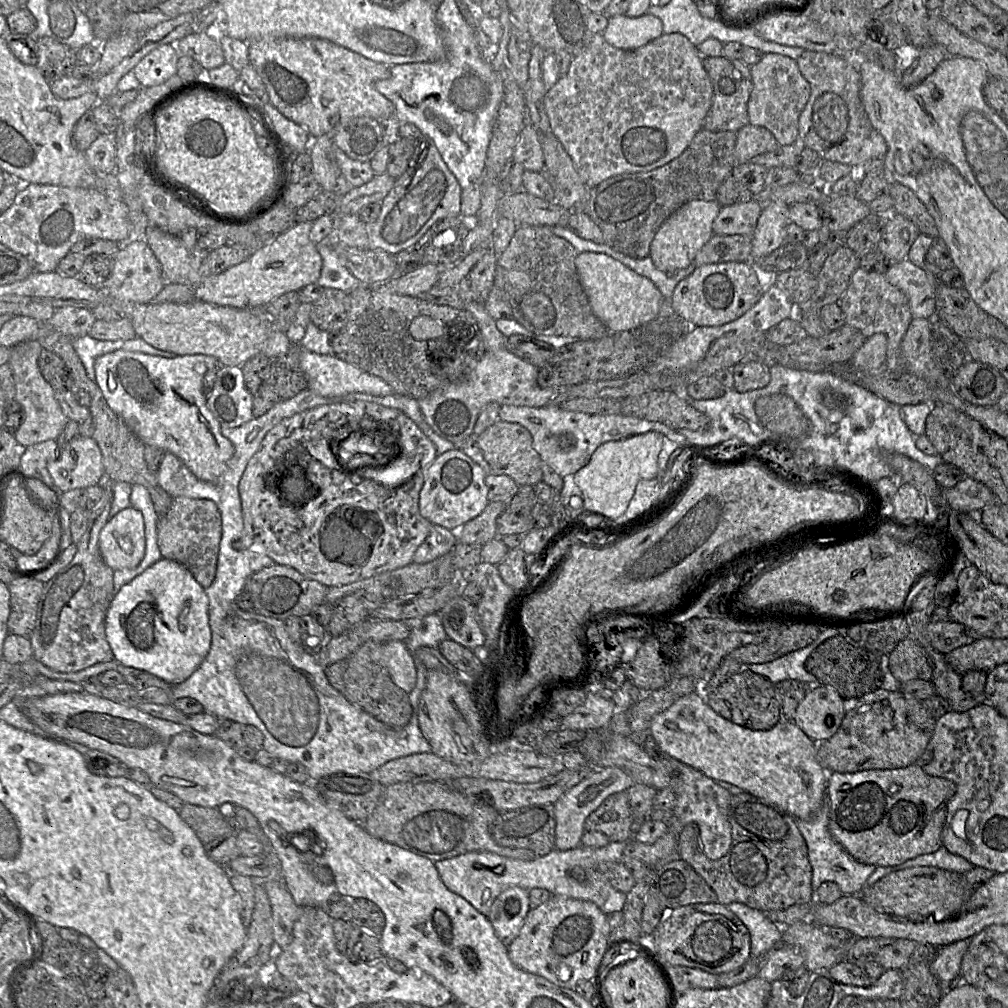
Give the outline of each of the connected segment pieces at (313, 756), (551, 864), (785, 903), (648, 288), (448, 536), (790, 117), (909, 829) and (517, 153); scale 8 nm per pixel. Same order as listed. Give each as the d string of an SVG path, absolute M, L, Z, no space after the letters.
M306 388L294 397L278 402L262 416L254 417L239 427L229 428L221 426L222 435L231 441L235 450L233 456L226 464L225 472L216 483L198 479L172 453L165 453L157 472L159 485L172 498L182 496L193 499L212 500L219 509L222 523L215 578L212 584L205 589L209 600L210 649L191 676L172 687L169 691L171 698L175 700L183 697L191 697L201 703L205 712L214 715L218 719L229 719L242 725L256 726L264 737L262 748L268 751L273 757L303 764L307 769L310 779L316 779L332 771L371 773L390 760L415 753L431 752L431 746L420 730L417 717L417 707L421 693L426 685L428 671L423 664L415 661L417 669L416 685L409 693L413 715L404 727L392 727L358 708L340 691L335 689L327 679L324 667L317 662L315 656L308 653L300 643L290 638L283 620L264 616L253 611L244 611L236 604L236 598L243 590L247 579L255 572L275 563L268 555L262 553L262 551L253 551L251 549L237 550L233 548L233 543L243 535L243 518L238 485L247 463L258 451L265 435L282 420L321 405L353 401L375 402L382 406L402 411L434 443L437 449L437 456L455 448L454 443L440 437L429 426L422 414L418 400L412 397L397 393L388 396L374 396L357 392L339 398L325 398Z
M610 842L603 847L588 847L579 845L576 848L561 851L553 849L548 854L536 857L533 860L518 860L504 857L487 851L473 851L461 854L452 858L438 860L434 862L438 870L441 880L446 887L466 899L477 911L487 916L492 903L497 896L509 887L520 887L525 890L534 888L543 888L549 891L552 895L565 896L574 899L581 899L593 902L602 912L609 914L614 911L621 911L626 902L626 894L614 889L608 882L601 881L583 881L579 882L570 876L570 870L575 866L593 866L599 862L623 862L623 851L627 842Z
M649 731L642 749L665 767L670 767L670 788L676 795L673 816L684 825L678 836L679 859L687 862L704 879L715 892L717 903L725 906L734 902L742 903L761 912L813 903L812 868L797 819L775 804L747 792L732 795L699 770L663 752Z
M579 253L575 263L592 311L609 332L636 329L657 318L663 296L651 280L603 253Z
M432 525L431 531L414 553L412 562L424 564L452 551L458 543L457 532Z
M765 53L762 59L750 66L753 88L748 101L748 124L768 129L779 145L791 145L798 141L799 116L805 108L811 88L801 74L796 60Z
M917 764L898 769L869 769L854 773L828 772L829 830L856 860L874 866L895 866L919 855L933 853L942 845L949 801L956 793L953 781L931 776Z
M527 123L521 130L512 159L521 164L526 171L544 172L543 150L531 124Z

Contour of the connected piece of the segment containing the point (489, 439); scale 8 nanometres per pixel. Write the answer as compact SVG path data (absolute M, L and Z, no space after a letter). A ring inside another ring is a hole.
M498 420L477 436L477 443L490 466L491 475L506 475L521 486L534 486L542 480L542 464L533 448L530 432L518 423Z

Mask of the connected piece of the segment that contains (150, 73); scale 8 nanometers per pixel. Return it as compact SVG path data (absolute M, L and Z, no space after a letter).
M164 44L144 56L132 70L141 87L160 85L176 75L179 55L175 44Z

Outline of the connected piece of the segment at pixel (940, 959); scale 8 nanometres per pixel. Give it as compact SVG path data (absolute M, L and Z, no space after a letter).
M964 939L937 949L930 971L944 993L950 989L954 980L961 978L961 963L969 943L970 939Z

